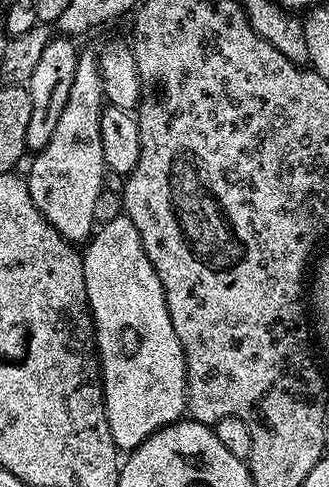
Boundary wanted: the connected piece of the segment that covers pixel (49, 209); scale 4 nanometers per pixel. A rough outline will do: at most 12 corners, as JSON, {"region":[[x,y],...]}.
{"region":[[82,57],[67,108],[27,173],[65,239],[94,233],[107,175],[105,87]]}

